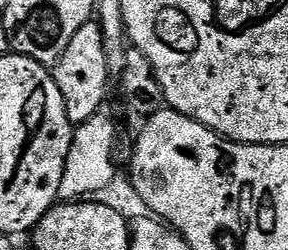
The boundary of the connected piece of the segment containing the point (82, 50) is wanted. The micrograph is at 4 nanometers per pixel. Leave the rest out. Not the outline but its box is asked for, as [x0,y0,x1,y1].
[52,19,112,126]

